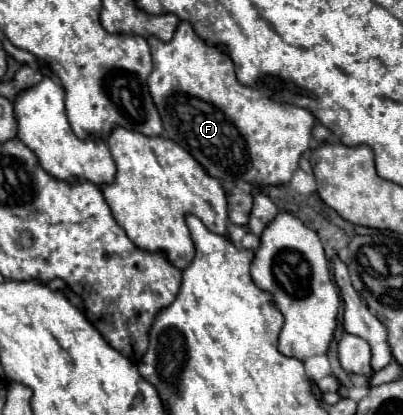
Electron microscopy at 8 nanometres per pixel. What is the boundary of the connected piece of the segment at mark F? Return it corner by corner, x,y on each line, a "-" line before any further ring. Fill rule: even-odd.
189,21
179,23
171,41
163,43
157,37
147,37
147,43
153,55
153,71
147,85
153,103
161,115
165,135
169,139
189,151
207,169
207,173
219,181
267,185
291,181
293,171
299,167
299,157
309,149
311,129
315,125
315,117
311,111
273,101
271,85
241,85
235,77
235,69
231,57
227,55
227,49
223,45
209,45
207,41
203,41

